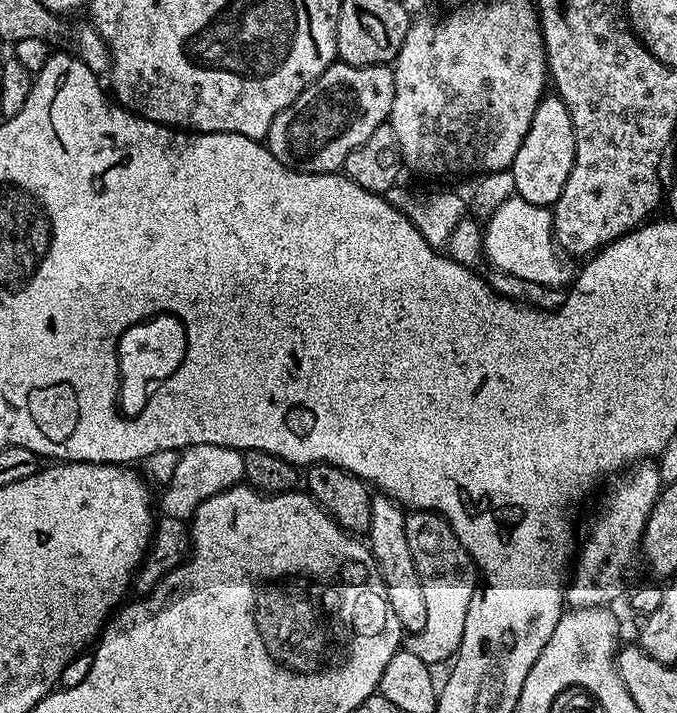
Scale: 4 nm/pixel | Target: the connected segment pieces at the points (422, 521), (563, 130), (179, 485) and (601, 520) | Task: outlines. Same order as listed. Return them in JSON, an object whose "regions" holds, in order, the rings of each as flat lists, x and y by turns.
{"regions":[[[413,512,405,515,406,542,410,542,410,554,414,554,414,566,422,582,422,595,426,598,426,626,419,633,414,651,430,666,439,660,451,661,462,642,466,614,470,602,478,594,476,564,458,542,454,530,443,516,435,512]],[[545,95,534,110,526,138,522,138,522,146,518,146,518,154,510,169,514,176,515,195,534,206,555,206,573,166,574,122,559,96]],[[195,444,183,449,176,458,172,477,169,478,164,493,158,496,159,511,170,518,191,521,192,515,198,506,202,506,202,502,206,502,206,498,214,498,214,494,234,488,244,480,244,452,239,448]],[[641,462,627,469,616,482,609,490,596,521,589,526,584,545,581,548,579,545,570,579,564,589,564,599,569,609,615,605,615,600,624,592,632,563,638,560,640,538,660,496,659,470,655,463]]]}

